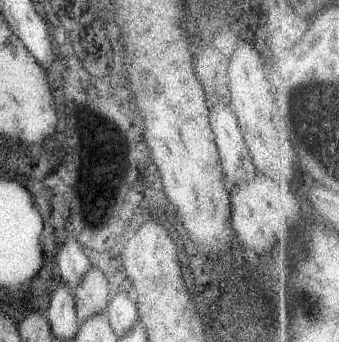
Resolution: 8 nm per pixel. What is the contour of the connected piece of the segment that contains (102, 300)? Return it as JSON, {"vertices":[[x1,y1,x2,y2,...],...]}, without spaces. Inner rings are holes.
{"vertices":[[89,268,83,274,79,286,72,289,72,294,78,323,81,323,99,312,105,314,111,290,101,270]]}

